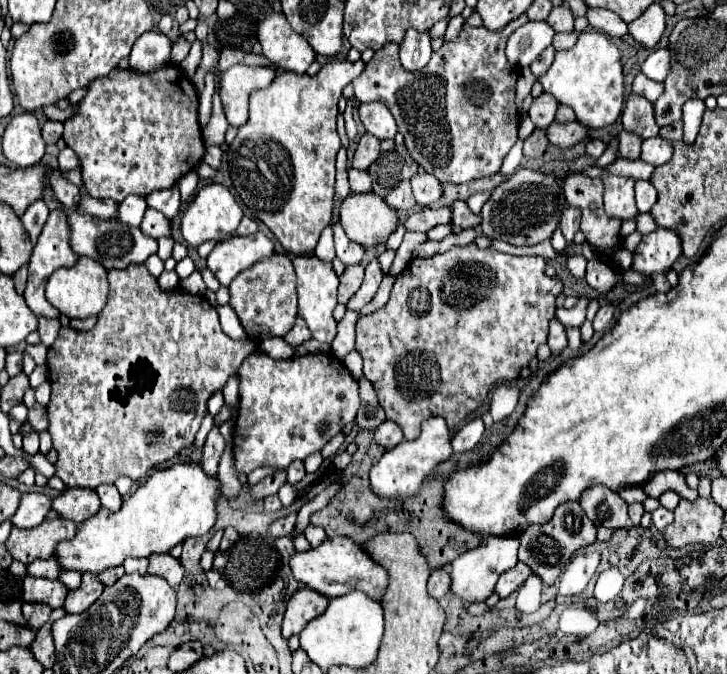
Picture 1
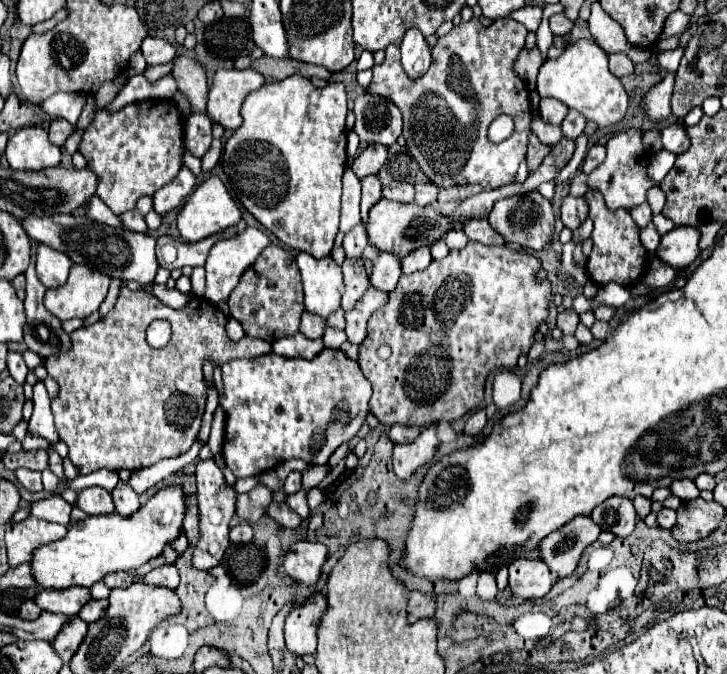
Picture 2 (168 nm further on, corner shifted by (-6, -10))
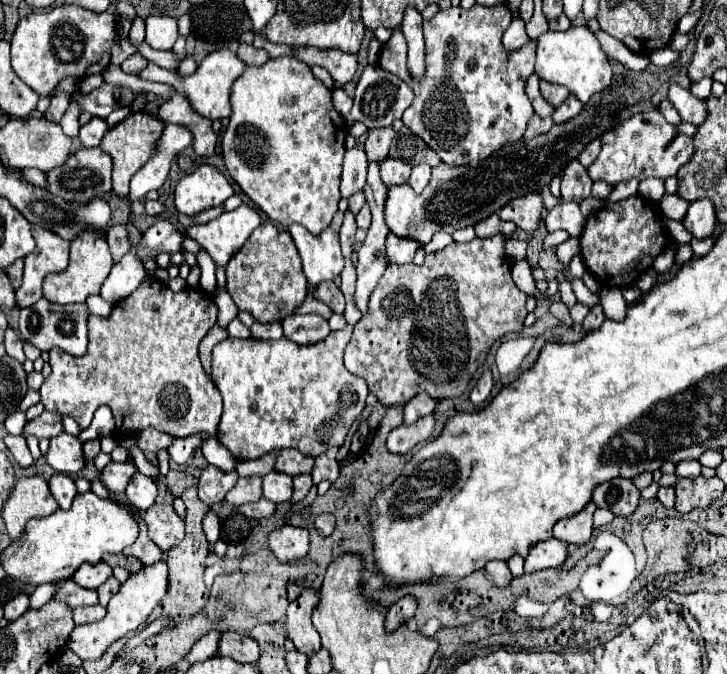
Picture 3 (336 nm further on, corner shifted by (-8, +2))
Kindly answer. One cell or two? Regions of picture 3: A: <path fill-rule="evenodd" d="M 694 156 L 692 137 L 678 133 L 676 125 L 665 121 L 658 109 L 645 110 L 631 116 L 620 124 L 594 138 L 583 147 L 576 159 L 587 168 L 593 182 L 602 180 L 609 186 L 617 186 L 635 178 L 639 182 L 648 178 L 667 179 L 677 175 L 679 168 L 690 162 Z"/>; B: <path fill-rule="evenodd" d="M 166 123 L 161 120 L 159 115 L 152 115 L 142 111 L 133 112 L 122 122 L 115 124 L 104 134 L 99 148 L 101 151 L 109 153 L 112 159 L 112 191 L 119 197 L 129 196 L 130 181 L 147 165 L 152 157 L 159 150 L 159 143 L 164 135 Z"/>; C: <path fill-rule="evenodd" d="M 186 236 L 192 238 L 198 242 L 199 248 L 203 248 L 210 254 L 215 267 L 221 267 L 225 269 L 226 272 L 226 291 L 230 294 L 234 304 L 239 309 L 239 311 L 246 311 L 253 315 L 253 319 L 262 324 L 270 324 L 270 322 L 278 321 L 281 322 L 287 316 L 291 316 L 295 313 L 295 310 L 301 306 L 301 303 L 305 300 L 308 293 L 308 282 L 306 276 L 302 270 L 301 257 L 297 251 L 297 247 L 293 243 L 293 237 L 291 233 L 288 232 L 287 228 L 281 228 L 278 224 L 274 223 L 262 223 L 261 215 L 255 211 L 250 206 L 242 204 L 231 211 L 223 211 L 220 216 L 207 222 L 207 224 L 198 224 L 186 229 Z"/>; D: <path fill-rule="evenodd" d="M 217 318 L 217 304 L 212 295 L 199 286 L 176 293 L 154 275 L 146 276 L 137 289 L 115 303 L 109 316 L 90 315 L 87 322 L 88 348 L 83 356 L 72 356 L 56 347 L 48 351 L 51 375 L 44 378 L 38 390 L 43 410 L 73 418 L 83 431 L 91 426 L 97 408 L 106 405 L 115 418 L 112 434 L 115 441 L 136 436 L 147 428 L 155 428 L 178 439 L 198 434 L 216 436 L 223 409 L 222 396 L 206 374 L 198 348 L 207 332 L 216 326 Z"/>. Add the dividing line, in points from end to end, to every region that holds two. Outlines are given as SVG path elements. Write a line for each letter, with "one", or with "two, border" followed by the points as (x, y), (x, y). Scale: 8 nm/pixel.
A: two, border (600, 137), (600, 151), (587, 168)
B: one
C: two, border (261, 222), (228, 260), (224, 268)
D: one

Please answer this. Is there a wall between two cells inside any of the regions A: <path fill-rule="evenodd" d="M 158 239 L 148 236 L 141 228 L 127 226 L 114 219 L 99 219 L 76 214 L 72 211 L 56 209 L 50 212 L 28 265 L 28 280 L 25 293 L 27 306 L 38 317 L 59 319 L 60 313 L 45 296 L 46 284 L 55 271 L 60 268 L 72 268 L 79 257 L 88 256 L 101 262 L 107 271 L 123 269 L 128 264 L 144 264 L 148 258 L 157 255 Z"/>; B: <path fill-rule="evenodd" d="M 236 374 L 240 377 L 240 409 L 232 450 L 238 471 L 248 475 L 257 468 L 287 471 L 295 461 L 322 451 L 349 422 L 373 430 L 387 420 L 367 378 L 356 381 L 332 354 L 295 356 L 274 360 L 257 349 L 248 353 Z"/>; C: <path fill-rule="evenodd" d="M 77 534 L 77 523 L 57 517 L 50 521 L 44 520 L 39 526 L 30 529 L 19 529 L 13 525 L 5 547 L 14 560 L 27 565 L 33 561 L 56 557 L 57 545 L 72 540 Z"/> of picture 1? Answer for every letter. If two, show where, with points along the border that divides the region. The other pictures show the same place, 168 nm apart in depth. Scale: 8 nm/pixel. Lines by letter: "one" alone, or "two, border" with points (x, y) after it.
A: two, border (66, 211), (65, 214), (70, 227), (70, 245), (79, 256)
B: two, border (358, 381), (359, 406), (354, 421)
C: one

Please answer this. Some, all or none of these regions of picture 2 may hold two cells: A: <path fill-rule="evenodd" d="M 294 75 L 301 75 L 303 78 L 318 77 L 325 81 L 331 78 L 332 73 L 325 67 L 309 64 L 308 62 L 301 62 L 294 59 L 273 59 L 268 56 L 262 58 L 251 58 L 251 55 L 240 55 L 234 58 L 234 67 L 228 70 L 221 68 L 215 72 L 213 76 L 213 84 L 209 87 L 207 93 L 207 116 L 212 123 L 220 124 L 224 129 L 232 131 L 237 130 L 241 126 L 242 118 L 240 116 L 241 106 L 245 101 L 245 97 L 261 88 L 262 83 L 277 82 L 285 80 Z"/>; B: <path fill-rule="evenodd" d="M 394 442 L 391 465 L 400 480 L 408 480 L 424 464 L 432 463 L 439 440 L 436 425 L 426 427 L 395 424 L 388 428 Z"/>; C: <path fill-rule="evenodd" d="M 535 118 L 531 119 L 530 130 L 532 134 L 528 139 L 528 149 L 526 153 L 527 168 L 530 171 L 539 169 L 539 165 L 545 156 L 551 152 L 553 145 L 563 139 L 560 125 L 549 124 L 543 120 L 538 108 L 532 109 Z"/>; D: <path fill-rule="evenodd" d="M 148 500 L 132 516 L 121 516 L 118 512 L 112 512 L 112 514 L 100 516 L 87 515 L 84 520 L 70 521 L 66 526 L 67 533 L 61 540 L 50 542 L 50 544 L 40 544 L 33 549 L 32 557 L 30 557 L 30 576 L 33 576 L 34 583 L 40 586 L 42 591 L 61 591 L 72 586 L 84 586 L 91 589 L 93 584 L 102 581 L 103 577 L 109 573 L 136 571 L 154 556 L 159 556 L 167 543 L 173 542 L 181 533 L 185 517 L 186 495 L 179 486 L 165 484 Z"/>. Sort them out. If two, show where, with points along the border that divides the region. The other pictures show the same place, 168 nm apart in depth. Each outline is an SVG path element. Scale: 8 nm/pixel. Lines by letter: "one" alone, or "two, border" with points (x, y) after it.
A: two, border (233, 67), (238, 69), (251, 67), (266, 80)
B: two, border (424, 427), (410, 442), (394, 444)
C: two, border (532, 133), (543, 143), (547, 143), (551, 147)
D: one

